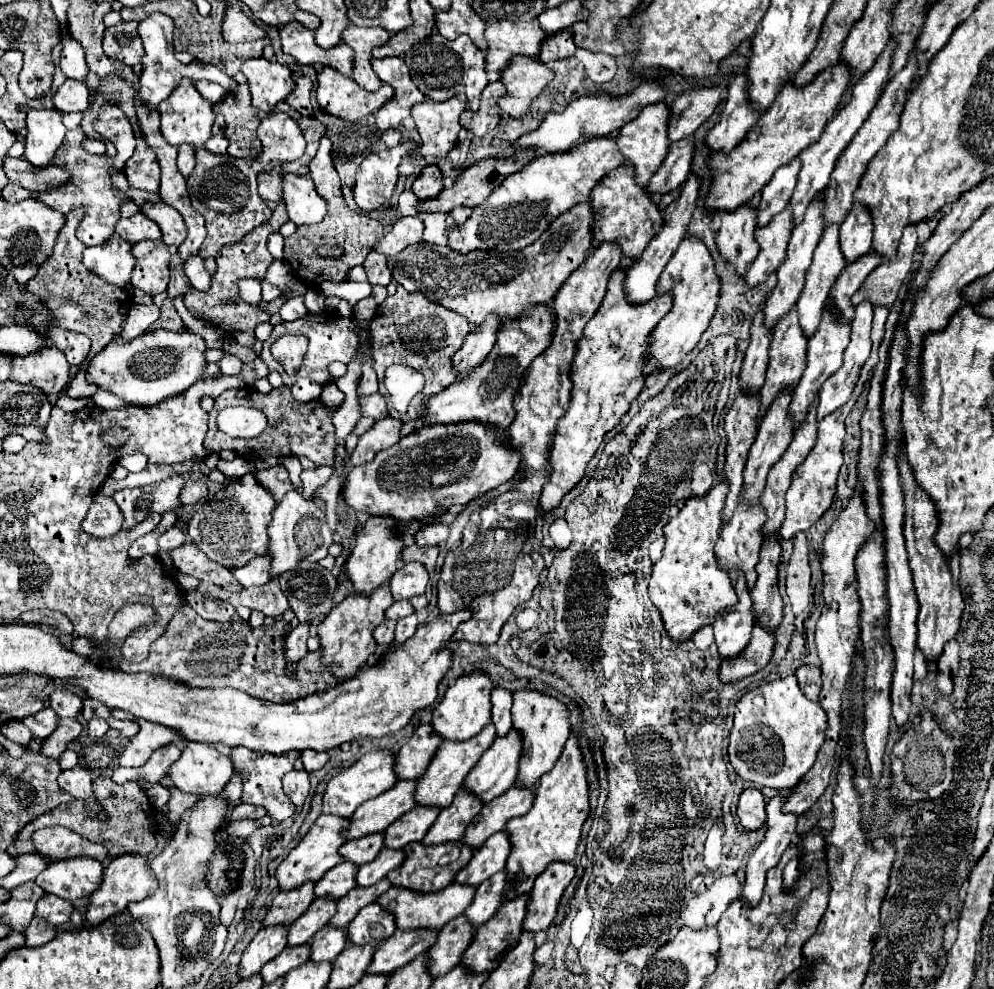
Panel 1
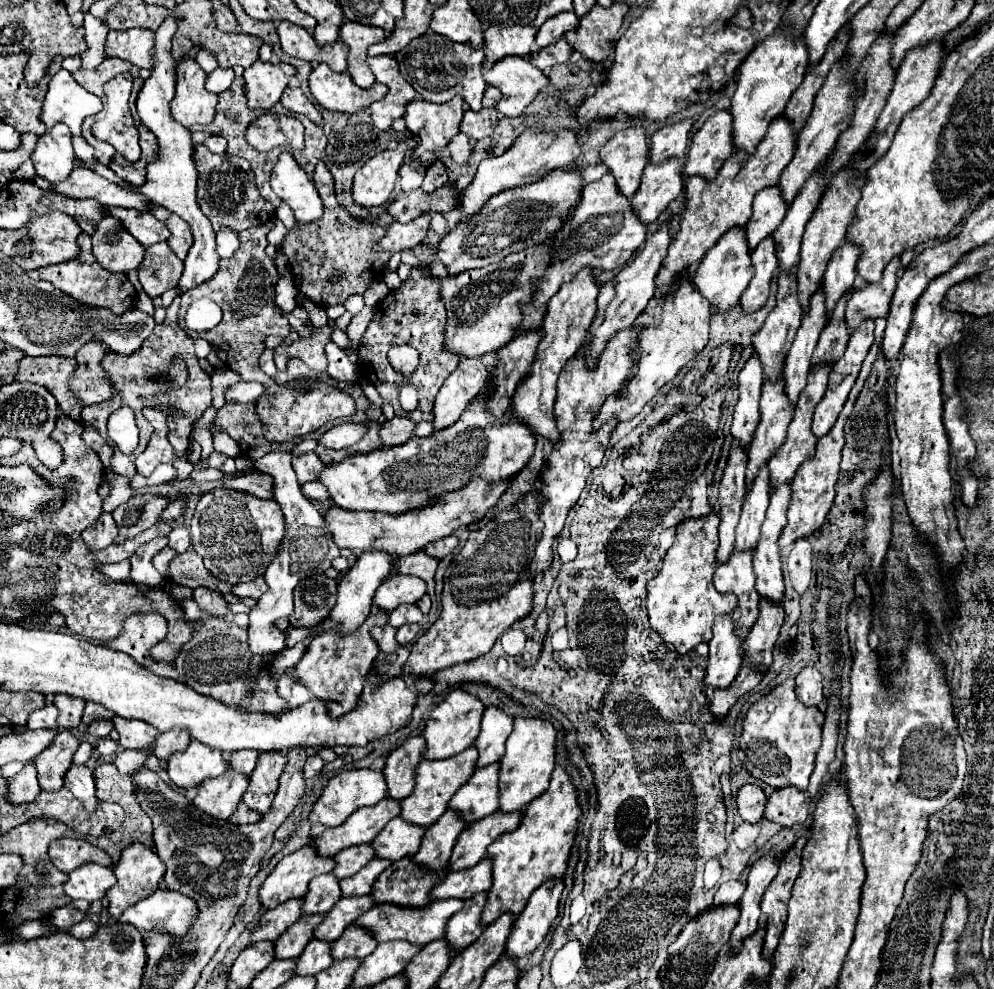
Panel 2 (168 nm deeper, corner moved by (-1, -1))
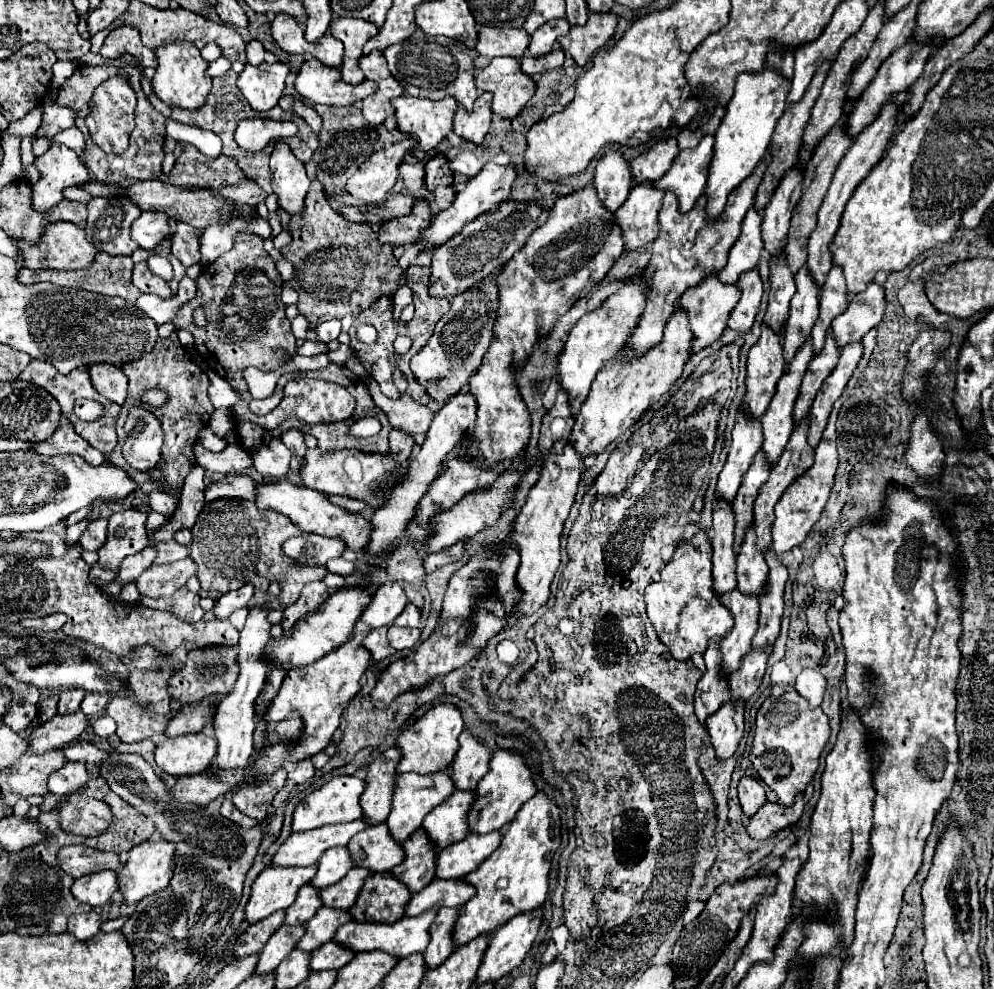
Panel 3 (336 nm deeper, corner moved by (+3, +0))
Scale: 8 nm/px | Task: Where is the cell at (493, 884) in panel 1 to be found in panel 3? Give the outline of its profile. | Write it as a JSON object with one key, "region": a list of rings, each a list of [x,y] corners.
{"region":[[[440,909],[434,923],[430,925],[430,945],[424,951],[424,963],[428,963],[428,969],[436,969],[440,963],[444,963],[454,947],[452,947],[452,919],[456,919],[458,909]]]}

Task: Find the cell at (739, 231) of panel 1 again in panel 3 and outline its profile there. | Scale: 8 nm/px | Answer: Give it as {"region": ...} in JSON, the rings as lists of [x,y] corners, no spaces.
{"region":[[[712,275],[712,279],[704,279],[704,283],[700,283],[700,287],[690,287],[678,299],[680,309],[684,309],[690,317],[690,329],[694,335],[692,353],[698,353],[704,347],[710,347],[714,341],[720,339],[722,331],[726,329],[728,315],[730,315],[732,307],[738,303],[738,297],[740,297],[740,291],[736,291],[736,287],[722,287],[722,283]]]}

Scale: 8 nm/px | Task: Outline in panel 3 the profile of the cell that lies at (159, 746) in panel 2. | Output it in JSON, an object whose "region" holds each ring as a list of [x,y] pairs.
{"region":[[[210,695],[210,697],[206,697],[198,703],[180,707],[174,713],[174,717],[170,719],[164,735],[166,737],[180,737],[180,735],[186,735],[186,733],[202,731],[214,719],[218,703],[220,703],[220,699],[216,695]]]}

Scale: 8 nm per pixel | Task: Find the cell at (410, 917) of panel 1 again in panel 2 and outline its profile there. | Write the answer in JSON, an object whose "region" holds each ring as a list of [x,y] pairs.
{"region":[[[448,898],[448,900],[434,900],[428,902],[426,906],[416,906],[416,908],[406,908],[406,906],[396,906],[396,904],[378,904],[374,908],[370,908],[364,916],[360,916],[360,920],[356,920],[356,924],[372,930],[374,938],[378,942],[388,942],[388,940],[406,940],[412,944],[420,944],[426,946],[432,940],[440,940],[440,936],[446,934],[446,924],[448,920],[460,910],[464,908],[464,900],[460,898]]]}

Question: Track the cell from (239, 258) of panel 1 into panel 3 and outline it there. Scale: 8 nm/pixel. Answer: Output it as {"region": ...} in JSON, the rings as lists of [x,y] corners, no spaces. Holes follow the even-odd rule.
{"region":[[[238,233],[234,239],[234,247],[220,255],[212,265],[202,269],[202,275],[196,279],[198,295],[188,307],[180,309],[174,325],[178,329],[188,329],[194,335],[194,345],[206,363],[224,377],[230,387],[240,393],[238,403],[232,407],[232,415],[242,421],[252,421],[252,413],[248,409],[250,393],[246,383],[242,381],[242,371],[246,367],[258,367],[262,371],[272,371],[296,357],[296,337],[290,331],[290,321],[284,315],[282,295],[282,277],[264,249],[264,239],[254,233]],[[196,307],[204,307],[208,325],[204,331],[194,325]]]}

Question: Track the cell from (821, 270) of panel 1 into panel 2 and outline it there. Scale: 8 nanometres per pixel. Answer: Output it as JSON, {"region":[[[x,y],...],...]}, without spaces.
{"region":[[[818,286],[818,290],[810,298],[808,310],[802,316],[802,324],[786,356],[786,366],[782,374],[786,382],[786,394],[794,404],[798,400],[798,394],[804,390],[806,376],[810,370],[812,350],[816,348],[818,336],[822,328],[826,326],[826,320],[828,320],[828,314],[826,314],[826,304],[824,304],[824,290],[822,286]]]}

